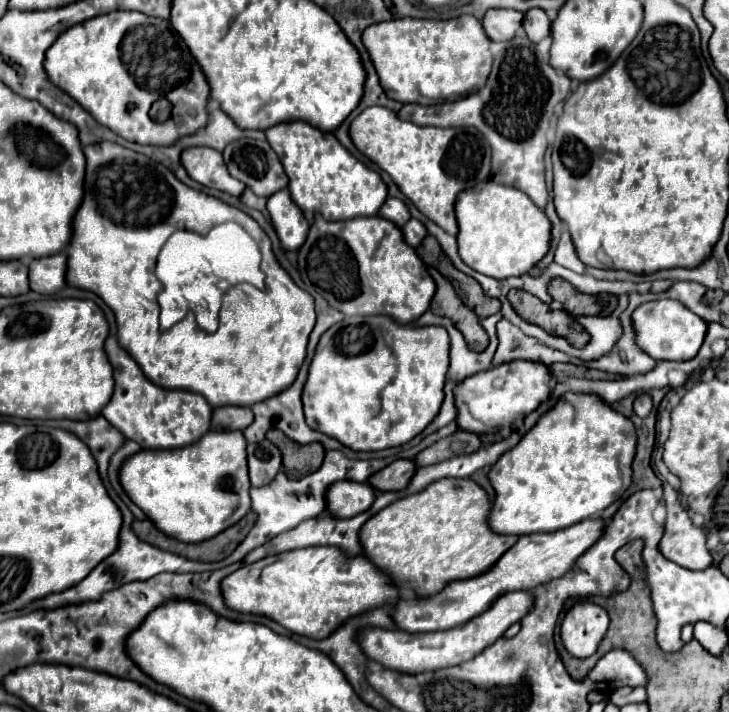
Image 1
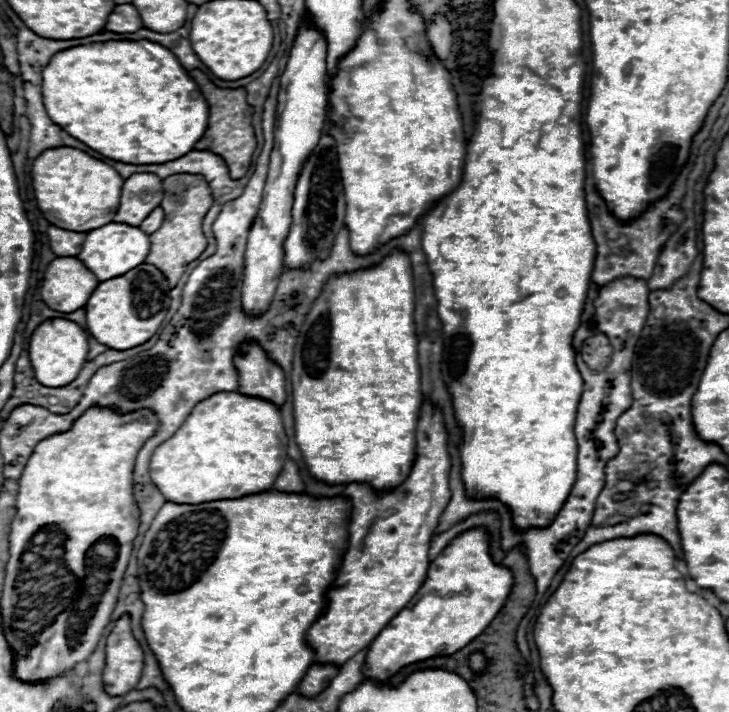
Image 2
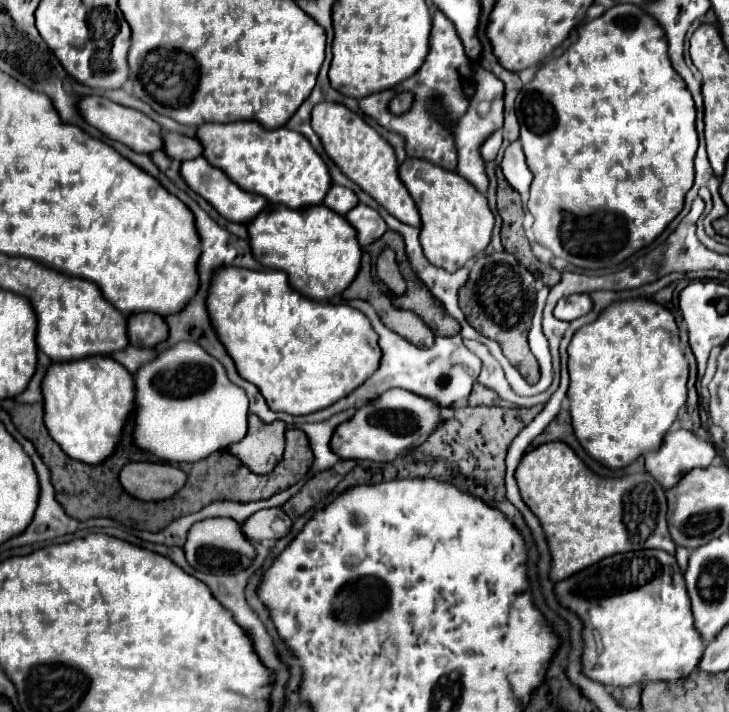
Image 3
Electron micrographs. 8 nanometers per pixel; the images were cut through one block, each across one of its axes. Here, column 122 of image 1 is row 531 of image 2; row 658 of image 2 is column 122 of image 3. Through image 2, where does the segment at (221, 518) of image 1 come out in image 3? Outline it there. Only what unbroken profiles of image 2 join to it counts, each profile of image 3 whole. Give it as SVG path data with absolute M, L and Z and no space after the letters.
M112 356L84 362L50 364L42 380L44 424L48 434L70 456L86 464L104 462L116 448L120 430L134 410L134 378Z

